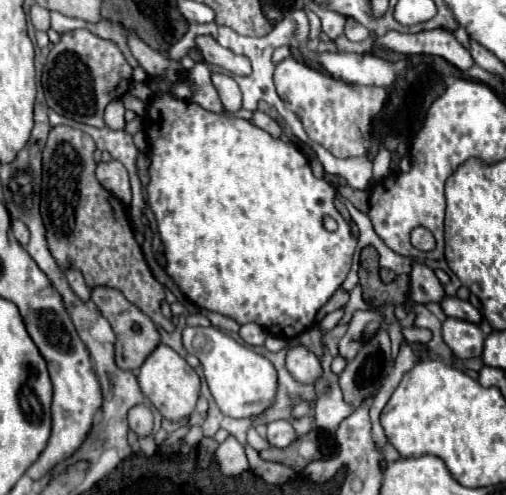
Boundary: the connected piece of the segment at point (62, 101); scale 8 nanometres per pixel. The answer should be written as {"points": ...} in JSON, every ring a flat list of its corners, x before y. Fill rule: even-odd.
{"points":[[79,29,73,33,63,33,61,41,51,49,45,69,43,69,43,89,47,105,79,123,87,123,93,127,105,127,103,123,103,109,109,101,121,97,117,91,121,89,121,81,131,79,131,67,123,59,121,51,115,43,99,39,91,35,87,29]]}

